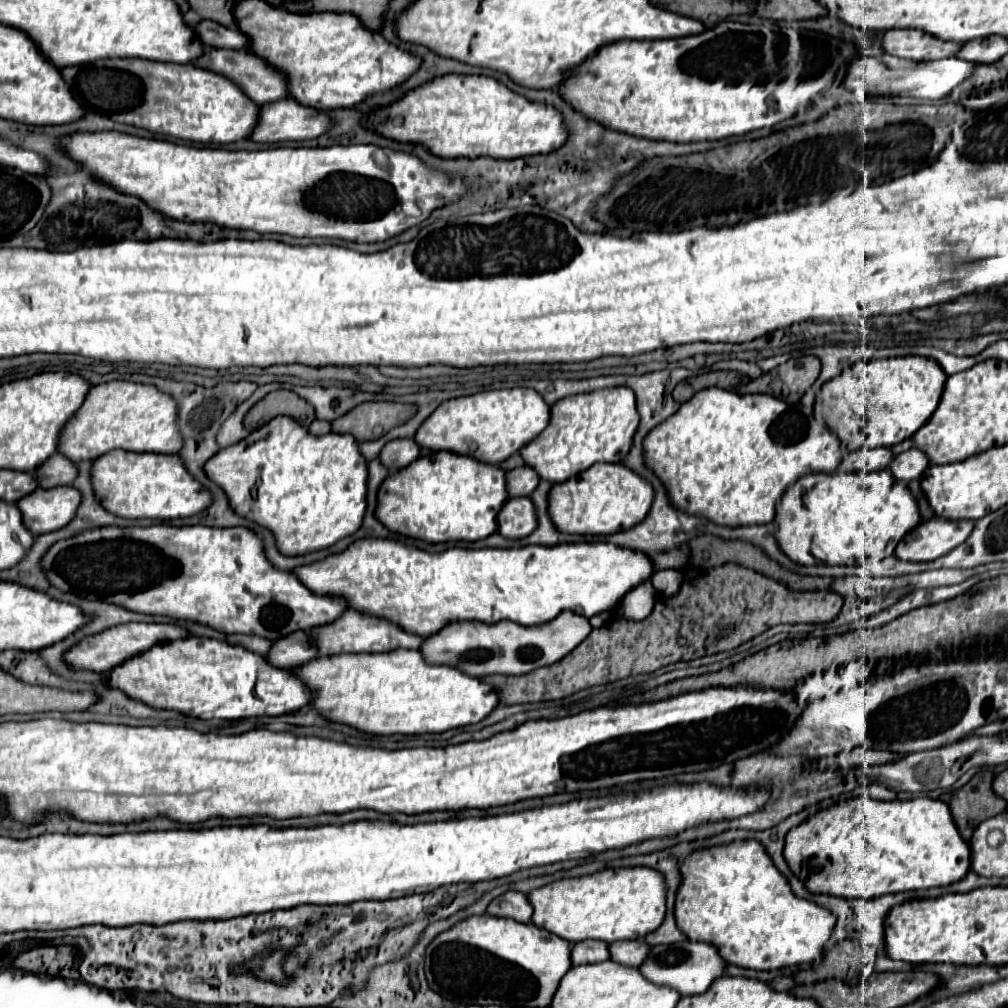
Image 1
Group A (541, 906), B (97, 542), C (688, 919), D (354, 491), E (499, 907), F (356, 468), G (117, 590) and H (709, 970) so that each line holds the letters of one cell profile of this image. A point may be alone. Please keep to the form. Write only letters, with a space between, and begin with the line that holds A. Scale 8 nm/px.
A
B G
C
D F
E
H

